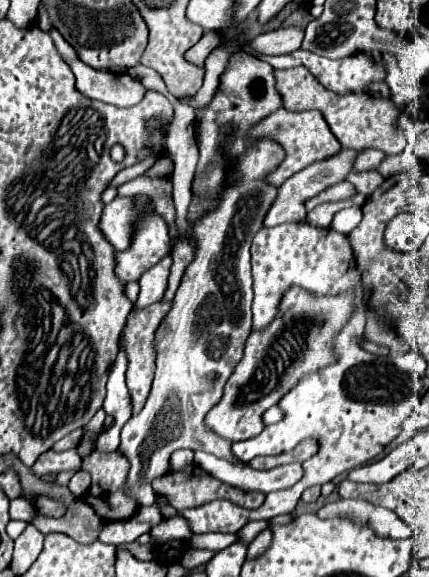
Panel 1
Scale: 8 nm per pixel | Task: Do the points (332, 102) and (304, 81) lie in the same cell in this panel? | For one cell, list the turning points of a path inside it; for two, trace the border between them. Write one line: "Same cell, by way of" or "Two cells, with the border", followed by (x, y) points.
Same cell, by way of (318, 93)

